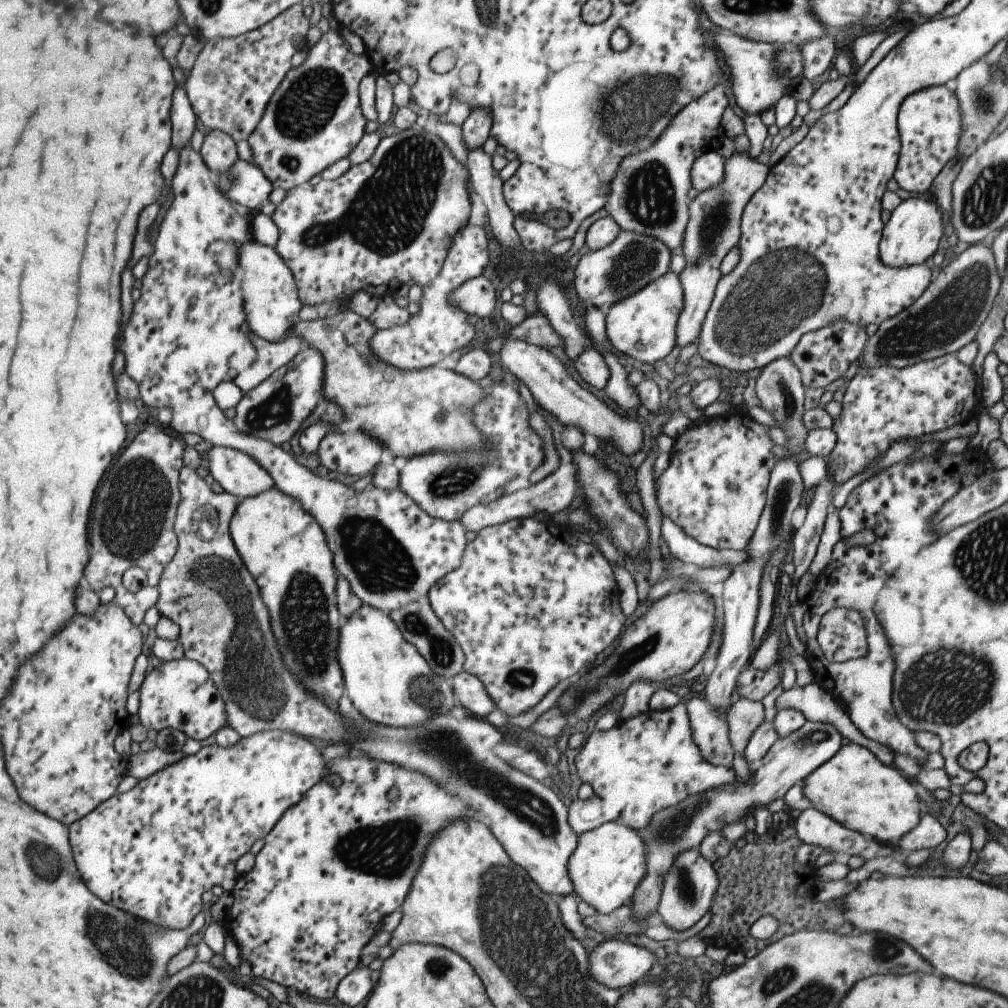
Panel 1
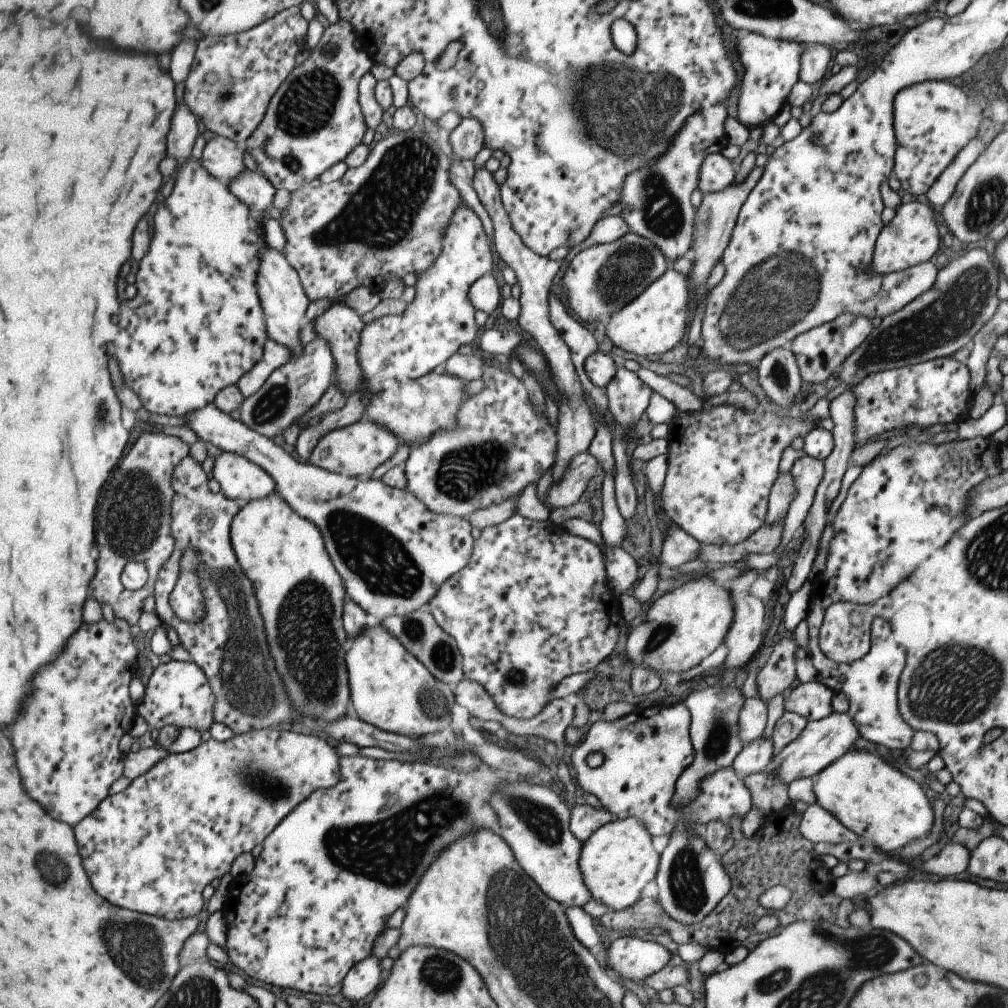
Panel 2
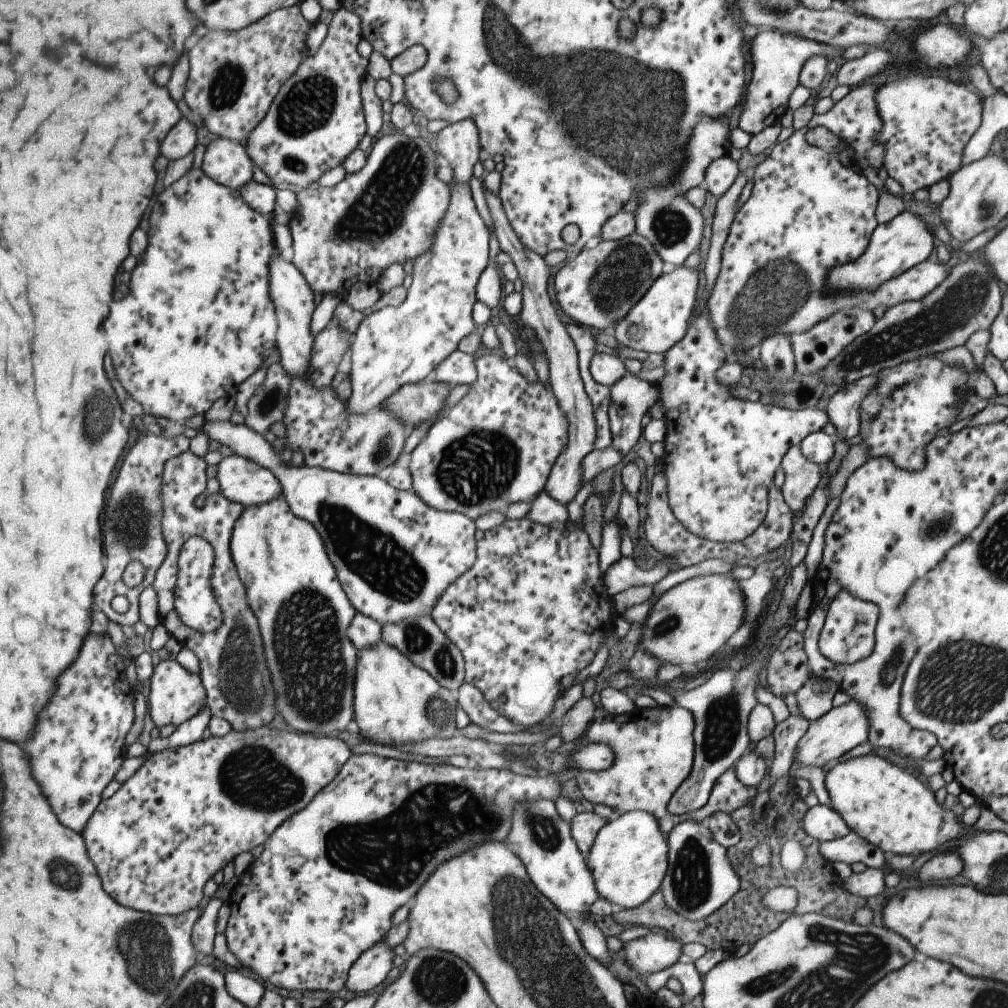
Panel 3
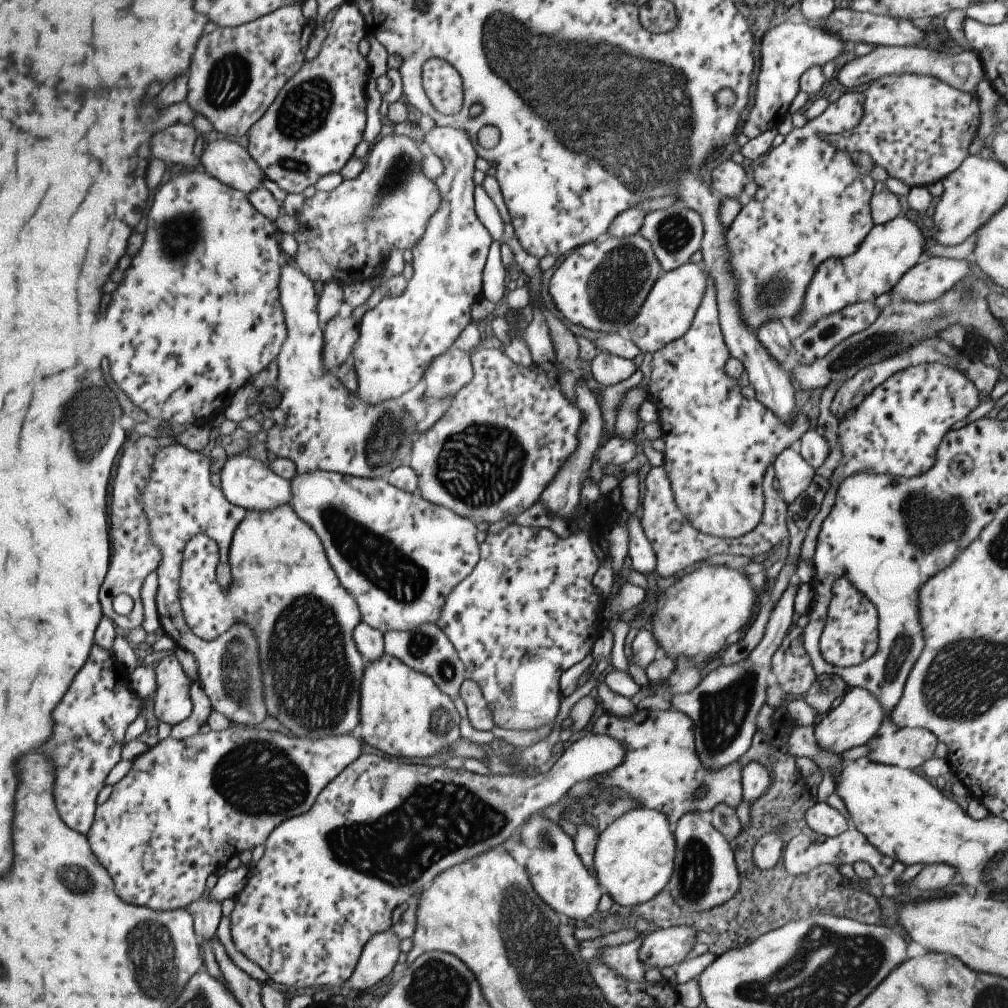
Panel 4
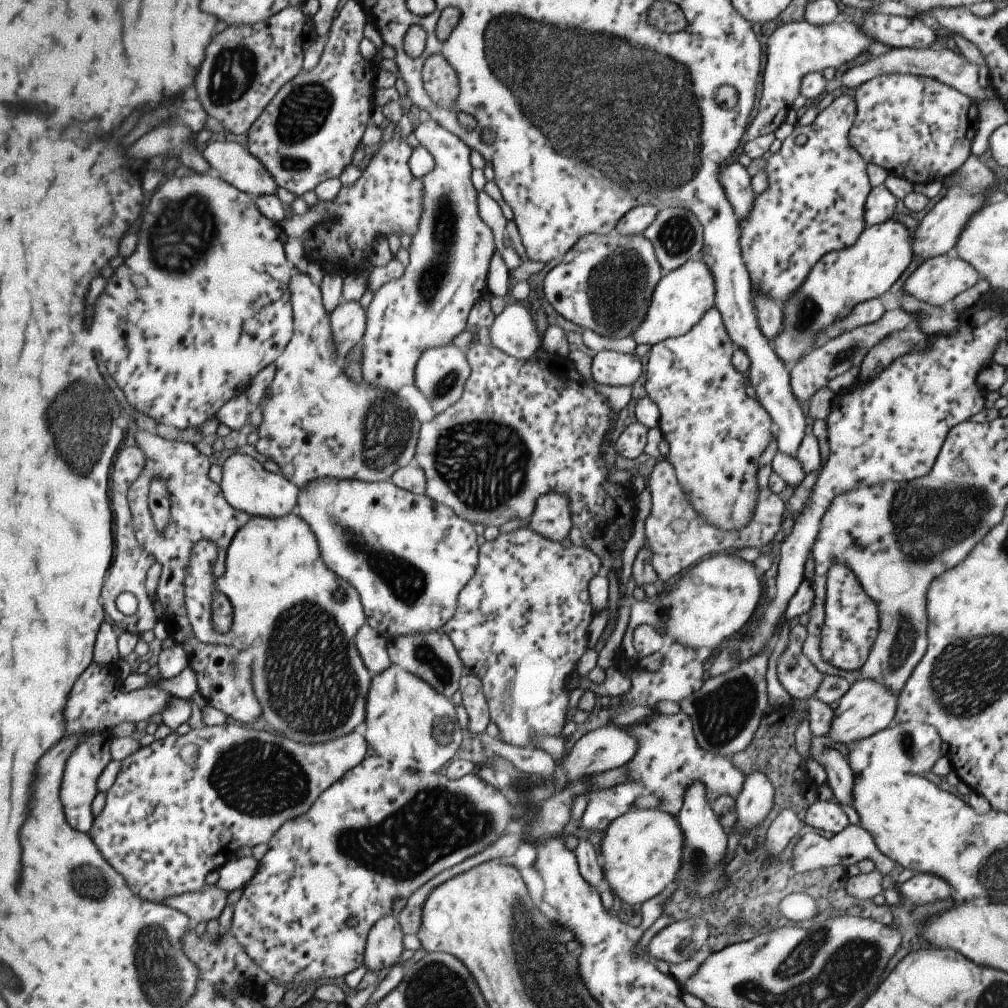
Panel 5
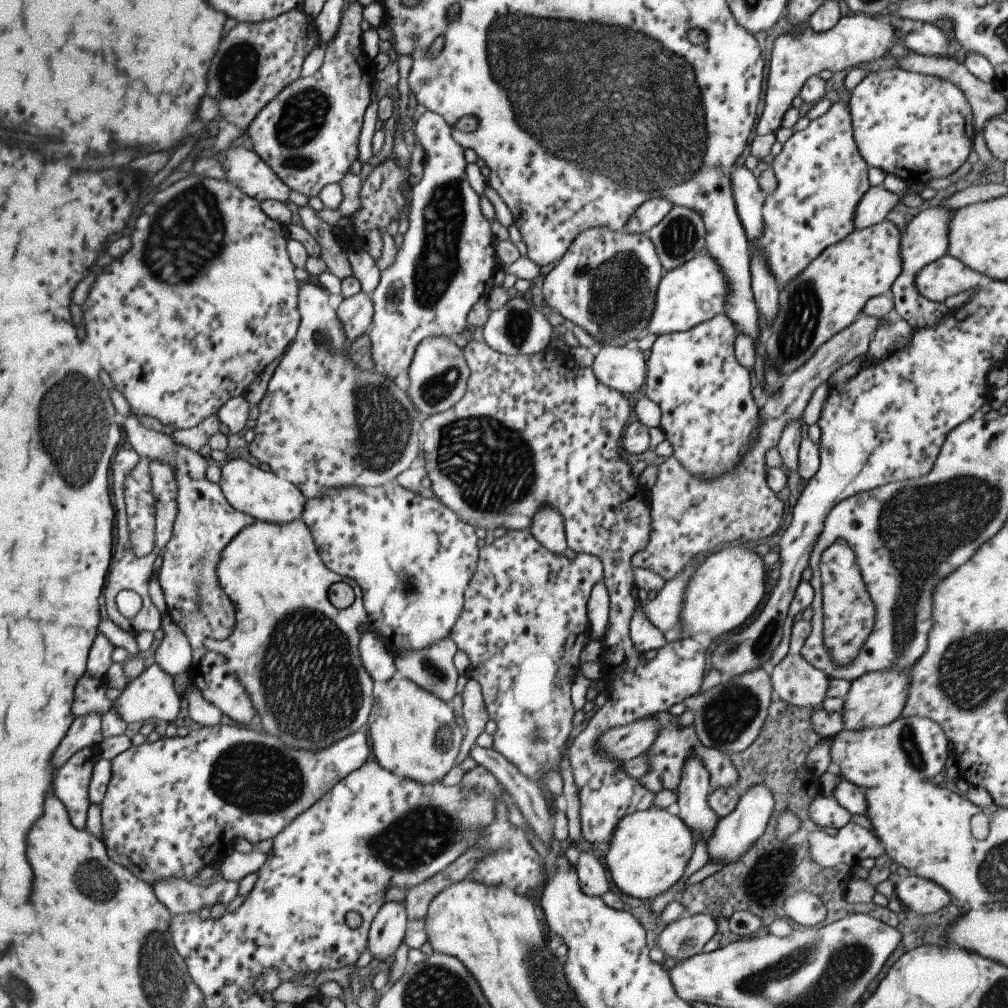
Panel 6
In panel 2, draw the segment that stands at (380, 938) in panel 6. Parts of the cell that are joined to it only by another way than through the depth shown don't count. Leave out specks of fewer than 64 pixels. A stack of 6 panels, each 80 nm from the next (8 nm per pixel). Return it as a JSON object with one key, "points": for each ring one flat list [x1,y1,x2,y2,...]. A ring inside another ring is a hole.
{"points":[[368,955,350,968,340,986,343,998,347,998,349,1002,355,1004,378,988,377,984,379,984,379,976,381,976,380,960]]}

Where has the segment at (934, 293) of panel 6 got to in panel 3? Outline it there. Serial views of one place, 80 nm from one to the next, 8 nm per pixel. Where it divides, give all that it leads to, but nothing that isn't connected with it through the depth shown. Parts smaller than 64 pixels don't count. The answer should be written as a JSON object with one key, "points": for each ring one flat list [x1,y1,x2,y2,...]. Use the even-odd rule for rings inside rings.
{"points":[[865,81,857,85,841,100,834,102,828,112,814,114,805,126,794,130,784,141,776,143,765,160,757,164,749,198,737,209,723,242,719,273,706,302,717,342,730,357,733,357,731,353,735,350,756,350,760,341,771,335,789,337,792,333,809,330,841,309,859,307,871,311,875,306,883,306,887,310,902,302,922,299,946,277,949,264,954,264,953,261,943,264,925,259,901,274,888,278,874,291,824,295,824,281,828,271,854,261,867,248,872,230,878,225,874,212,879,192,873,188,873,183,869,184,865,180,859,168,841,164,841,160,825,154,821,148,809,146,803,136,809,128,823,126,831,134,845,139,845,142,853,142,857,128,879,129,882,124,877,114,875,95,874,83,867,84]]}

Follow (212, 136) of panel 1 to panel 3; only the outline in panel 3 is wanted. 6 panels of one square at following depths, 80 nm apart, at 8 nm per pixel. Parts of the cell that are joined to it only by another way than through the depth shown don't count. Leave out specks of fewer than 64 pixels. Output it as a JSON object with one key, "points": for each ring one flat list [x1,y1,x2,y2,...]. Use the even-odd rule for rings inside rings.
{"points":[[218,137,209,142,203,153,200,169,215,182,223,186,238,190,243,183,248,183,252,178,252,162,240,143]]}

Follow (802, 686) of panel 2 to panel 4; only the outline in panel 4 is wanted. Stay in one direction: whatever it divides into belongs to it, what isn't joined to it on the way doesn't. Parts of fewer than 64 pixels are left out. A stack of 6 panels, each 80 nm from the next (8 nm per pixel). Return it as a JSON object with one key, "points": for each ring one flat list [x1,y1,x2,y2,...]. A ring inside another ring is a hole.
{"points":[[821,674,813,680,802,700,811,707,814,714,823,714,830,710,829,706,835,698,844,696,847,689,847,684,839,676]]}

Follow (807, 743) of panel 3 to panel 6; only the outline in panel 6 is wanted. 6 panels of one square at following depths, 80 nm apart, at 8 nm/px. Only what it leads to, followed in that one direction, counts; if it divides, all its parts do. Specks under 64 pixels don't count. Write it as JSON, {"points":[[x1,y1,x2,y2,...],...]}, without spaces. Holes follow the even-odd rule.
{"points":[[888,669,887,671,875,671,865,673,850,682,849,690,842,699,840,710,843,721,843,731,862,731,863,729,881,728,891,724,900,716,901,709,906,699,908,684,910,682,910,669]]}

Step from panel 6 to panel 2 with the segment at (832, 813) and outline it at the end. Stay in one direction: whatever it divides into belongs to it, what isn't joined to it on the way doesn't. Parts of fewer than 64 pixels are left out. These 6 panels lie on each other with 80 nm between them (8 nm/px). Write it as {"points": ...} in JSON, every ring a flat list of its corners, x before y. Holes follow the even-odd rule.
{"points":[[815,803,808,805,799,817,796,832,813,843,838,845,851,843,857,838,854,832,847,830,830,812]]}

